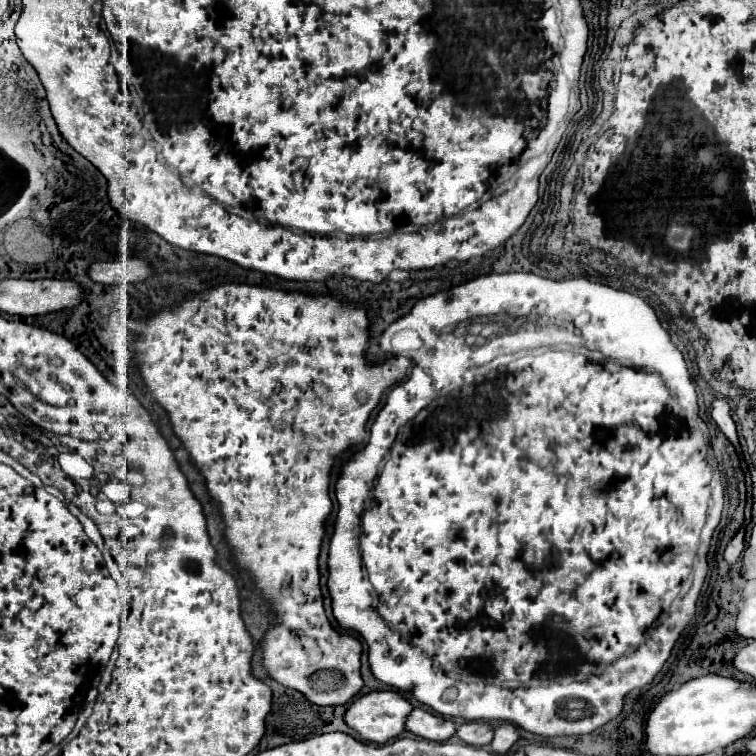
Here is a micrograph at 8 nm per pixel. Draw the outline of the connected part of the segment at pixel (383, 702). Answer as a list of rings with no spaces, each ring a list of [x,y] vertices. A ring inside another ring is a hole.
[[[370,692],[358,696],[346,710],[344,722],[362,740],[368,742],[388,742],[404,732],[404,720],[412,706],[398,692]]]

